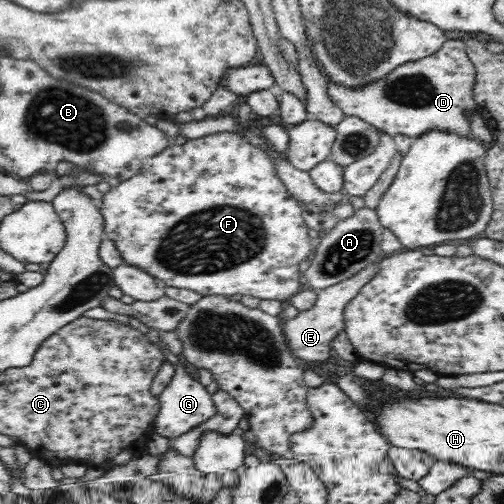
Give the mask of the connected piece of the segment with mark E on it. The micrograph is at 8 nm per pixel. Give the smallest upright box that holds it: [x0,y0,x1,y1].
[283,263,380,362]

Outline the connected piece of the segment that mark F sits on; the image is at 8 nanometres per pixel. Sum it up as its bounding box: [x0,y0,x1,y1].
[99,132,313,303]

